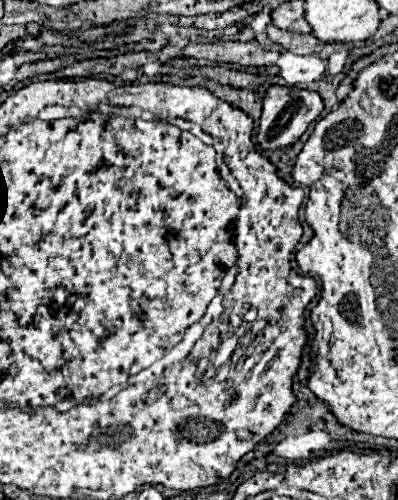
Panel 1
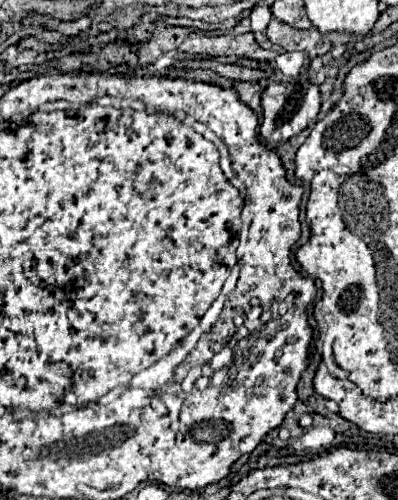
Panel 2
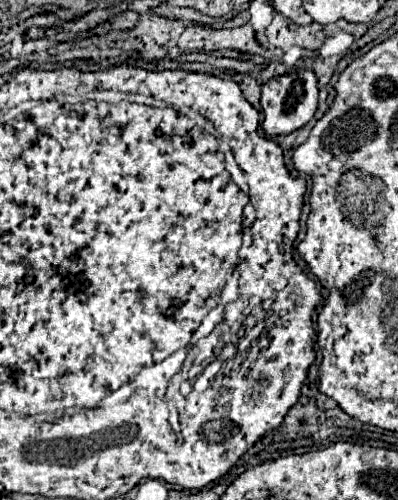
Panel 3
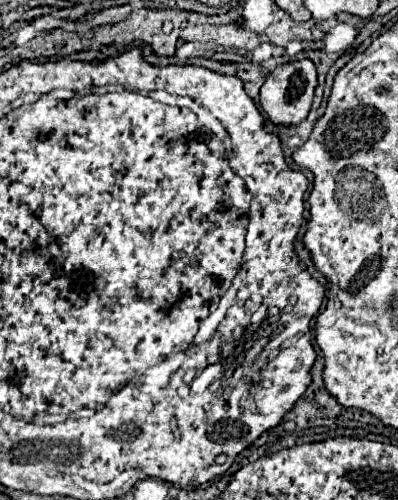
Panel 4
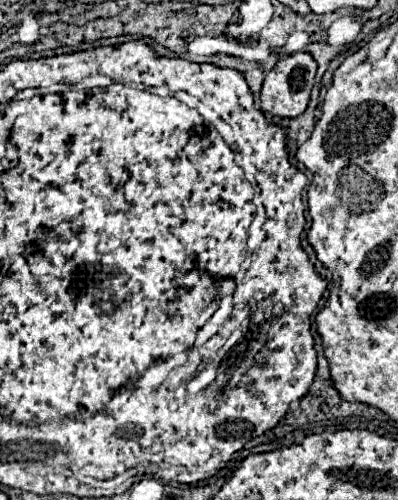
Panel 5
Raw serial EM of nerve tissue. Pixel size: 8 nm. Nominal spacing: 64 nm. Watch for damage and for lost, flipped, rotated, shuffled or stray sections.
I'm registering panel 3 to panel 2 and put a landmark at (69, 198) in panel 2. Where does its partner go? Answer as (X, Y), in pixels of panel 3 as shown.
(69, 198)

